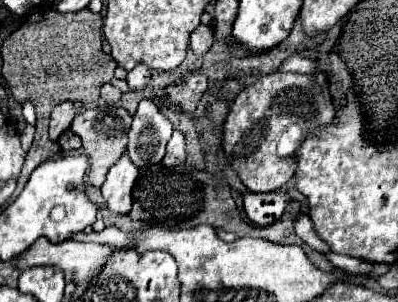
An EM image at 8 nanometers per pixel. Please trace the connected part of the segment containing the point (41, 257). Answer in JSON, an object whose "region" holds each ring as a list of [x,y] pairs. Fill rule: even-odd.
{"region":[[[46,237],[34,241],[34,245],[22,253],[16,263],[18,271],[38,267],[38,265],[56,265],[64,271],[66,281],[74,281],[76,285],[94,279],[104,263],[110,257],[110,249],[98,243],[80,243],[80,241],[64,241],[52,243]]]}

